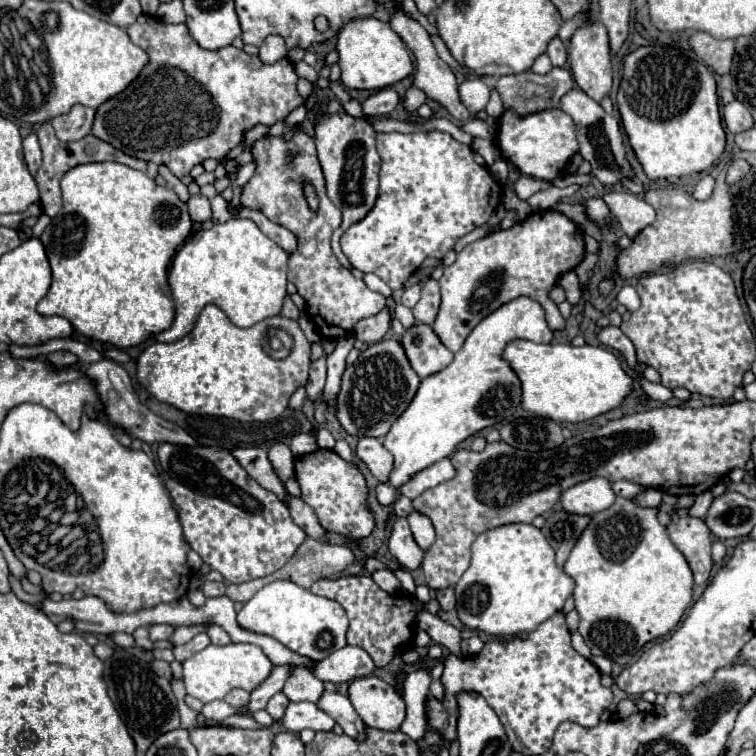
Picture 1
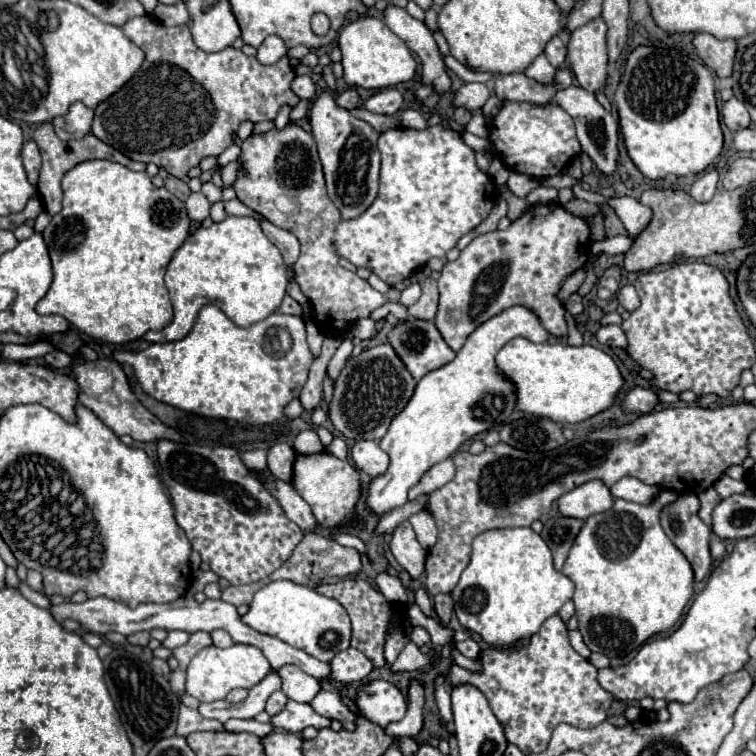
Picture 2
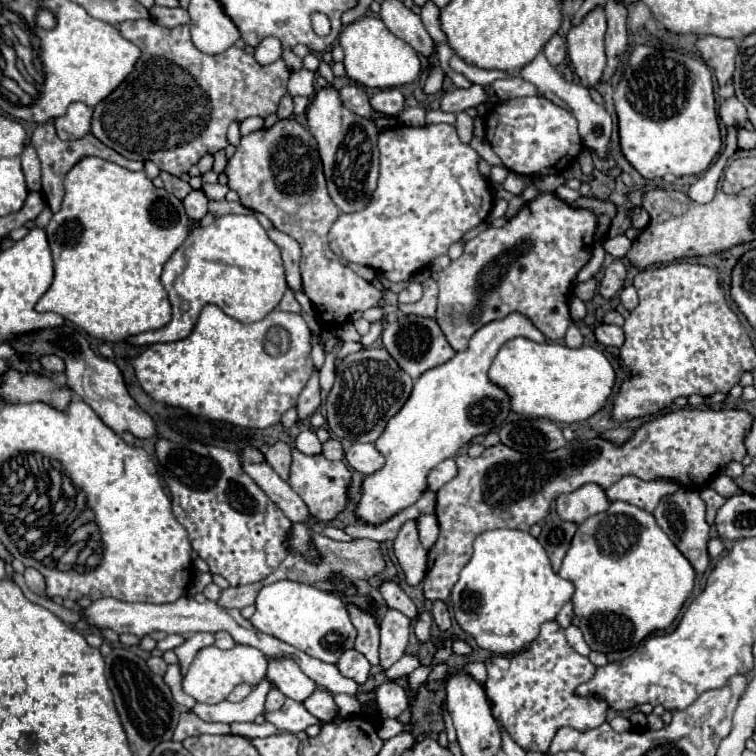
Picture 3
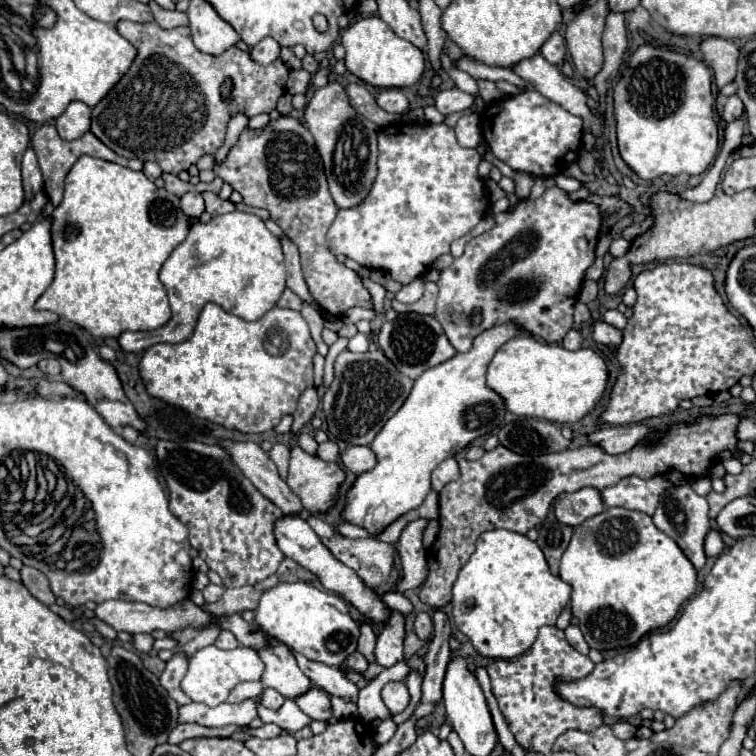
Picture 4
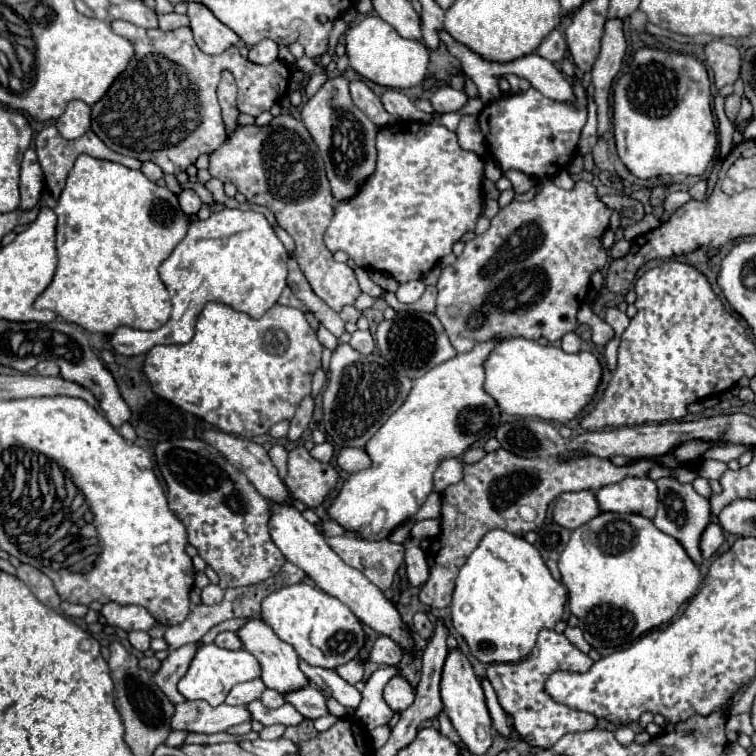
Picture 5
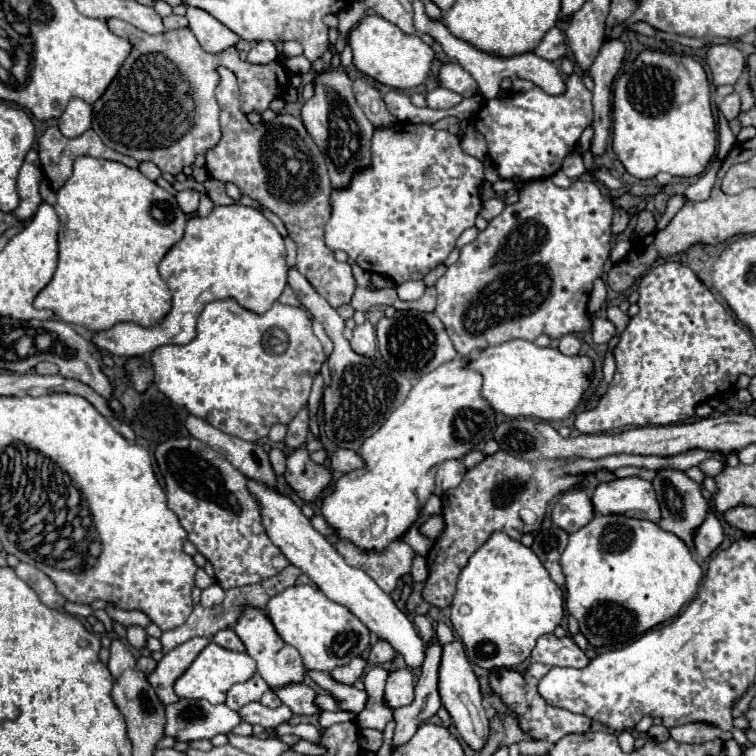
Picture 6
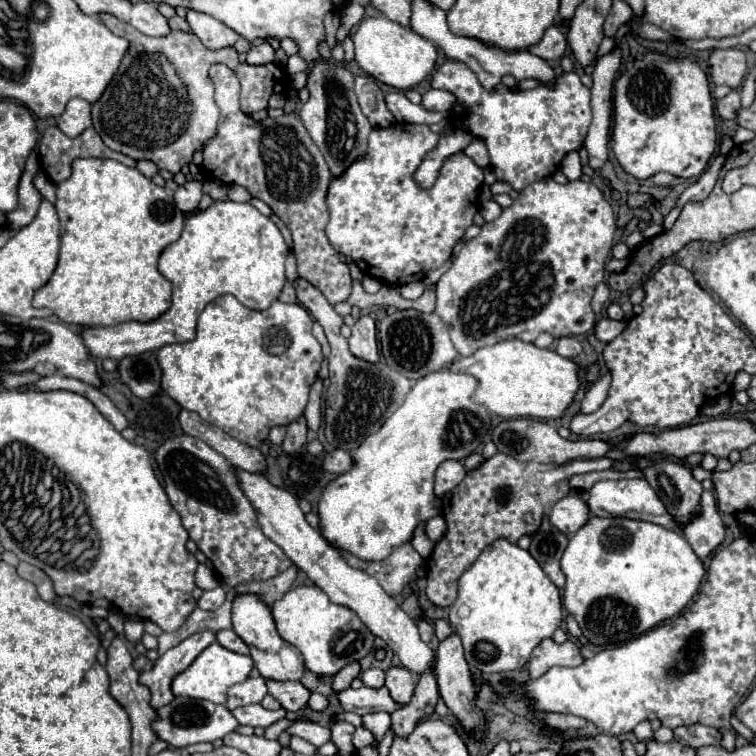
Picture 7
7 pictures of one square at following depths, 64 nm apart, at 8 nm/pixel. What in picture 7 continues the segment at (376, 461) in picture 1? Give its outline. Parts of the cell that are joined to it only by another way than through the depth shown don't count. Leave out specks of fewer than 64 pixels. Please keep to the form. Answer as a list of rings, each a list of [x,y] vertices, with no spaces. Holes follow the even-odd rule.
[[[334,450],[322,458],[320,468],[322,468],[322,472],[342,474],[342,472],[348,472],[352,468],[352,464],[354,464],[354,460],[346,450]]]

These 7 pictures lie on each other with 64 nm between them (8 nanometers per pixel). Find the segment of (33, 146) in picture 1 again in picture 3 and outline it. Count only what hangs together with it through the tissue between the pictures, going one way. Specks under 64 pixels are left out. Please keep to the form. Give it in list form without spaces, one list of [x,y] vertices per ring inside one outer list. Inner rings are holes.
[[[26,146],[22,152],[22,172],[26,176],[28,192],[40,190],[40,160],[32,146]]]

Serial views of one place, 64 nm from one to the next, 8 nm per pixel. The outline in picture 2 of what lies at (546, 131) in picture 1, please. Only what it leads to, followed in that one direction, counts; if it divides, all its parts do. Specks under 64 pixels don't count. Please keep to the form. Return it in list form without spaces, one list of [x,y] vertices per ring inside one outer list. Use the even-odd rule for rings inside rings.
[[[504,102],[492,120],[488,136],[496,156],[514,172],[528,174],[532,178],[546,178],[562,174],[572,158],[580,154],[580,142],[576,138],[574,120],[558,104],[528,104],[528,102]]]

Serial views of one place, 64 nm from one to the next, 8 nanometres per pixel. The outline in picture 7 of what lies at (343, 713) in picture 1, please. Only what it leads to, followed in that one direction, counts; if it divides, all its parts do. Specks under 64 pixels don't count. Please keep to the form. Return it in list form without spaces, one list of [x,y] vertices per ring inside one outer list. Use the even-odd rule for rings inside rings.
[[[266,680],[268,694],[274,696],[284,710],[300,710],[308,706],[310,690],[306,690],[300,682],[280,682],[280,680]]]

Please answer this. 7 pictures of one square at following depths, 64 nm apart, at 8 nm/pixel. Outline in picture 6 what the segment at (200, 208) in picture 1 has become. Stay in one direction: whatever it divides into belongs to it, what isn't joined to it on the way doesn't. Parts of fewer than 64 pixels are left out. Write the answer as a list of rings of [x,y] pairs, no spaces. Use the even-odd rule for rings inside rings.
[[[182,190],[176,194],[178,206],[186,212],[186,214],[196,214],[198,210],[198,200],[200,200],[200,192],[198,190]]]

